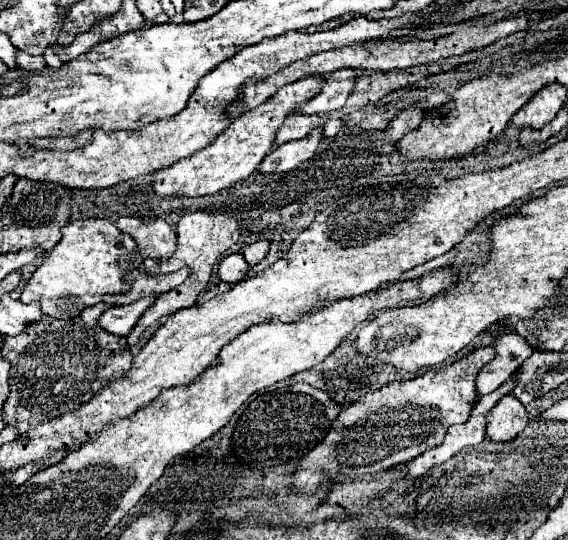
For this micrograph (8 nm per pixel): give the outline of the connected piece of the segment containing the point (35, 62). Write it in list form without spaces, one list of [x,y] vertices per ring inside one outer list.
[[[17,51],[17,55],[19,55],[17,63],[19,63],[21,69],[25,69],[25,71],[43,71],[43,69],[45,69],[45,59],[43,59],[43,55],[33,57],[33,55],[27,55],[27,53],[23,53],[23,51]]]

